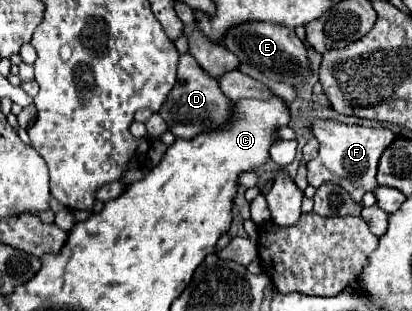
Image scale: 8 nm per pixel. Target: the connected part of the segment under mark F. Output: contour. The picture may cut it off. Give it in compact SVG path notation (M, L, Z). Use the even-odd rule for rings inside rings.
M317 119L311 125L313 137L319 141L319 153L315 159L307 163L307 179L309 185L319 187L323 181L335 181L343 185L343 189L349 189L351 197L361 203L361 197L365 191L375 191L377 181L377 163L381 153L391 145L395 135L387 127L361 127L361 125L345 125L333 119Z

